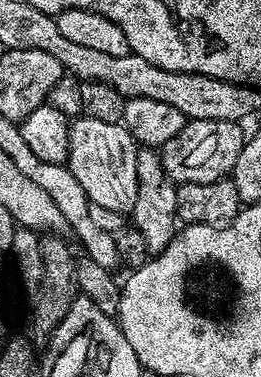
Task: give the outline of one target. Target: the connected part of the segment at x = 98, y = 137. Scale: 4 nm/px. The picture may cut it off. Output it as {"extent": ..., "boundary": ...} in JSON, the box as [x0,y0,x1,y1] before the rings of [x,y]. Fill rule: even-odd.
{"extent":[68,115,139,214],"boundary":[[[79,115],[69,122],[68,167],[80,187],[84,187],[91,205],[99,205],[108,211],[129,214],[136,203],[137,177],[136,161],[139,146],[134,136],[121,123],[104,123]]]}

